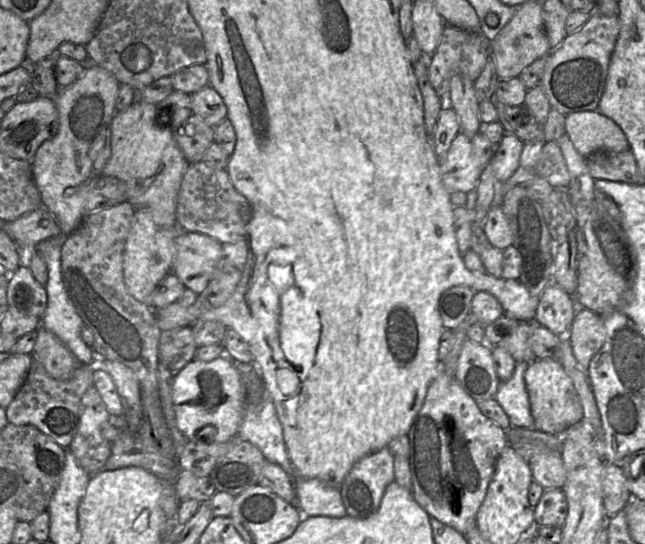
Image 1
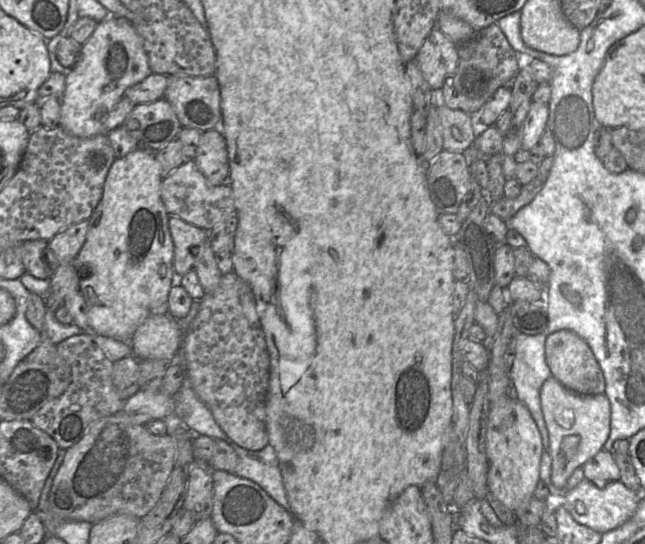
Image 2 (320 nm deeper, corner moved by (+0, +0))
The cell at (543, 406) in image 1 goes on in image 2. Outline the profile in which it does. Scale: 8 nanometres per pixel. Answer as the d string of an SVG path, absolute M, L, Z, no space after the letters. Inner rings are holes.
M563 329L547 336L545 358L551 376L568 390L586 396L604 393L605 379L601 367L589 345L575 332Z

